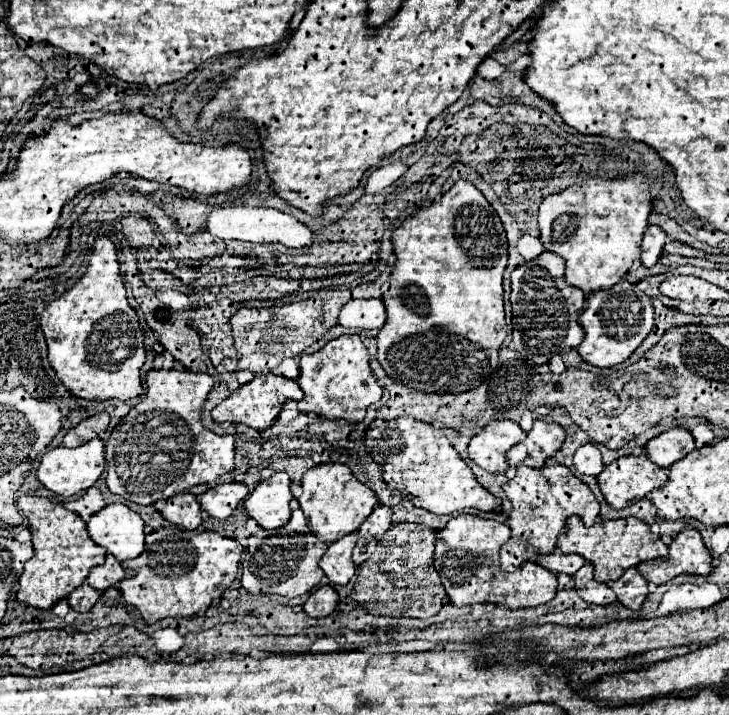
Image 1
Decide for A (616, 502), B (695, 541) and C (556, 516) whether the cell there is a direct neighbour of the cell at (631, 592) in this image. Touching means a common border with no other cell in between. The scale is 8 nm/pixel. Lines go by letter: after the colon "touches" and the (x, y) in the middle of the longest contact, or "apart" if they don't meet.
A: apart
B: touches (640, 574)
C: apart

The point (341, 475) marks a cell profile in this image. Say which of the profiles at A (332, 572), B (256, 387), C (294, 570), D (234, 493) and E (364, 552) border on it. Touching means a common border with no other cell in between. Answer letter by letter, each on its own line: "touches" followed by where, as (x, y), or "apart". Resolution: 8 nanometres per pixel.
A: touches (342, 537)
B: apart
C: touches (309, 528)
D: apart
E: touches (367, 517)

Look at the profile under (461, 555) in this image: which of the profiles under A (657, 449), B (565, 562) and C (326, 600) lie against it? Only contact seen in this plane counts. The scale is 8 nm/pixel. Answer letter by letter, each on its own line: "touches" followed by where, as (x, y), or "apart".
A: apart
B: touches (545, 567)
C: apart

